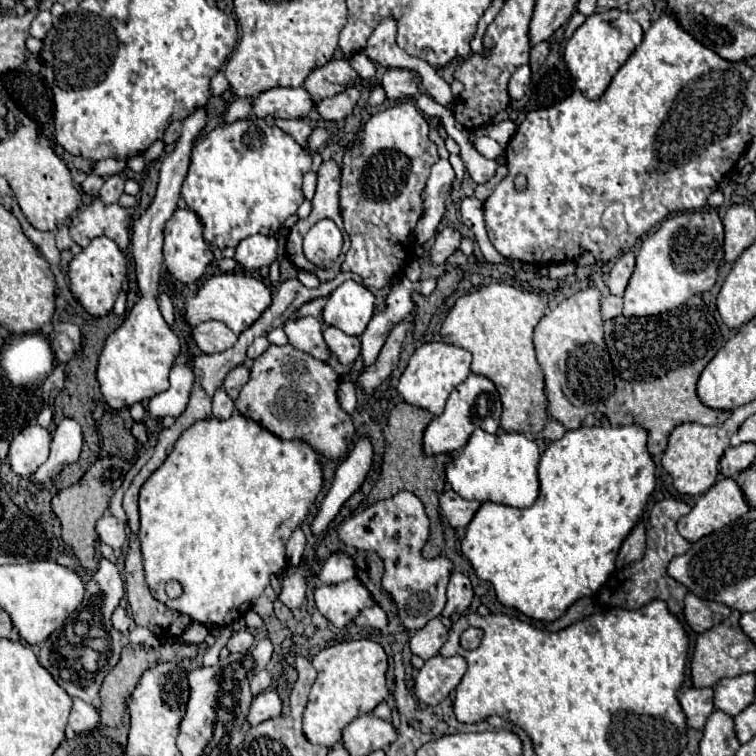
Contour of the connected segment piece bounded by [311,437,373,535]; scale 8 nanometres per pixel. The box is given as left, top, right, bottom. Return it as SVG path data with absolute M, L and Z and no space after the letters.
M359 437L355 441L353 449L349 451L347 459L335 471L333 485L331 485L329 493L325 495L317 517L311 523L311 533L313 535L321 535L329 527L329 523L337 517L339 509L343 507L343 503L365 481L365 477L367 477L367 473L371 469L371 463L373 463L373 445L371 445L371 439L369 437Z

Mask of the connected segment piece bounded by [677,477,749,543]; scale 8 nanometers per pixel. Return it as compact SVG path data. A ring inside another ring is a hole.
M723 477L699 497L689 515L679 519L677 529L687 541L693 543L737 521L741 515L745 515L745 511L749 511L749 503L739 483L731 477Z

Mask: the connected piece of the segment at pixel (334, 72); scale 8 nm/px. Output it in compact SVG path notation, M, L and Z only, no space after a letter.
M331 59L327 65L315 69L309 73L305 79L305 89L311 93L311 97L323 99L323 97L333 97L341 93L343 89L351 87L357 79L355 69L349 65L345 59Z

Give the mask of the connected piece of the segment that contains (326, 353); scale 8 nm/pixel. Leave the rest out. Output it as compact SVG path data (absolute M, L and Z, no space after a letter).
M303 317L299 321L289 321L283 325L283 329L293 347L313 355L315 359L319 359L323 363L329 363L331 351L321 335L323 325L315 317Z

